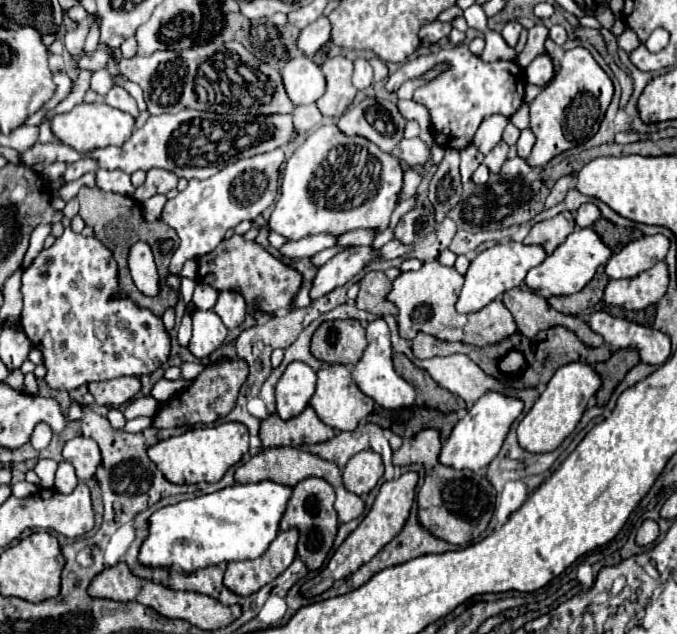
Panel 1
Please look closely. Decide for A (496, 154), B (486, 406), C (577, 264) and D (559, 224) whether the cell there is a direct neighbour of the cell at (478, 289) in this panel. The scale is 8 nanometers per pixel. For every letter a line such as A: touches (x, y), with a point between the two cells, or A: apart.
A: apart
B: apart
C: touches (534, 267)
D: touches (536, 244)

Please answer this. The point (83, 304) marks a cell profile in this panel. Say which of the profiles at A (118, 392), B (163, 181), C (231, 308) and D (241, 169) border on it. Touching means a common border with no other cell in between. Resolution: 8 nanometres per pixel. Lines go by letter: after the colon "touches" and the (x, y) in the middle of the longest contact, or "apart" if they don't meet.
A: touches (113, 378)
B: apart
C: apart
D: apart

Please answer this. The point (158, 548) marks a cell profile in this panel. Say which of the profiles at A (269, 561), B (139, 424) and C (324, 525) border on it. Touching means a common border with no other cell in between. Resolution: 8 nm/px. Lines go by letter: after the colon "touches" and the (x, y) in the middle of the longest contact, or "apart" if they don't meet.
A: touches (256, 557)
B: apart
C: touches (285, 508)

